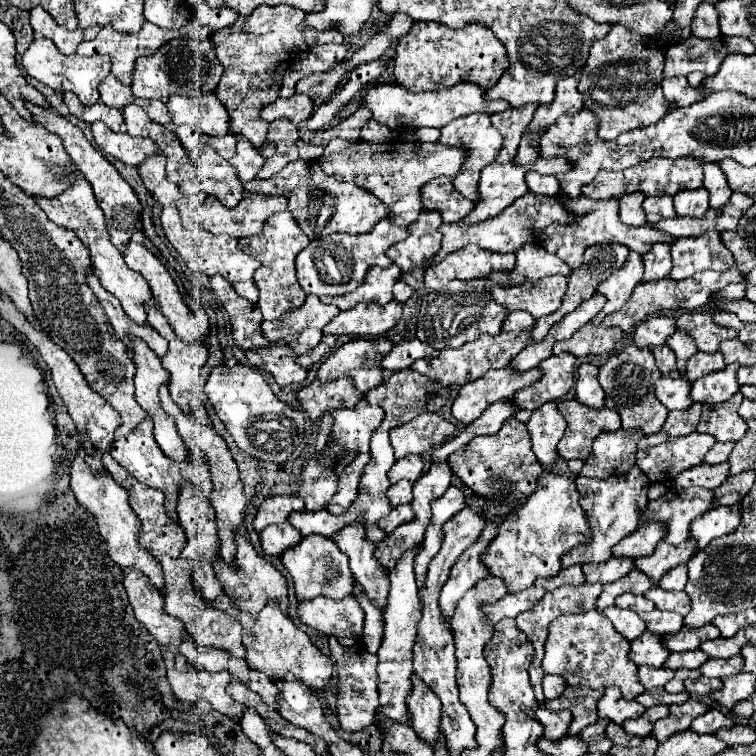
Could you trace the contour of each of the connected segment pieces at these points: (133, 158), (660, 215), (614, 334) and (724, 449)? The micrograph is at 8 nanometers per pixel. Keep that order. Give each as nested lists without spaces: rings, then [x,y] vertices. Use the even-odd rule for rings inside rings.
[[[101,121],[91,125],[93,139],[99,145],[103,153],[113,155],[115,159],[127,163],[127,165],[141,165],[147,157],[155,153],[155,141],[147,137],[131,137],[127,133],[113,133],[109,127],[105,127]]]
[[[663,195],[663,197],[645,197],[643,209],[645,209],[645,215],[647,215],[649,223],[657,223],[659,219],[677,217],[677,213],[673,209],[673,197],[669,197],[669,195]]]
[[[589,321],[571,339],[563,343],[555,343],[555,355],[563,351],[573,353],[575,357],[603,355],[603,353],[609,353],[621,337],[623,337],[623,331],[619,331],[619,327],[603,327],[603,323],[595,327],[593,321]]]
[[[715,443],[711,447],[711,451],[705,455],[705,463],[709,465],[717,465],[717,463],[725,463],[729,453],[733,449],[733,443]]]

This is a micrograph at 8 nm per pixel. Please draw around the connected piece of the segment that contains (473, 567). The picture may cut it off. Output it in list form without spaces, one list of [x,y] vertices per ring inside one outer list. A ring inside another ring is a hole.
[[[489,521],[485,525],[481,537],[467,551],[463,551],[463,555],[459,555],[459,559],[451,567],[449,581],[443,585],[441,599],[439,599],[439,607],[447,619],[451,619],[455,605],[463,597],[463,593],[469,591],[471,587],[475,587],[475,583],[479,579],[489,575],[489,571],[485,569],[485,563],[483,563],[483,555],[487,553],[491,539],[497,535],[497,527],[499,527],[499,521]]]

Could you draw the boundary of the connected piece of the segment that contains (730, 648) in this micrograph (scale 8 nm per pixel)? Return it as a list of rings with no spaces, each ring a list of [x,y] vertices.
[[[741,629],[737,635],[733,635],[731,639],[725,639],[725,637],[719,637],[719,639],[713,639],[713,641],[705,641],[701,645],[701,649],[709,655],[709,657],[733,657],[739,653],[739,649],[743,647],[743,635],[745,635],[745,629]]]

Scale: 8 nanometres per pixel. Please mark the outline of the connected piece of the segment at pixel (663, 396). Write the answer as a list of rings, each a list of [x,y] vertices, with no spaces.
[[[661,377],[655,383],[655,397],[669,409],[669,411],[685,411],[693,405],[691,401],[691,385],[681,377],[681,379],[669,379]]]

